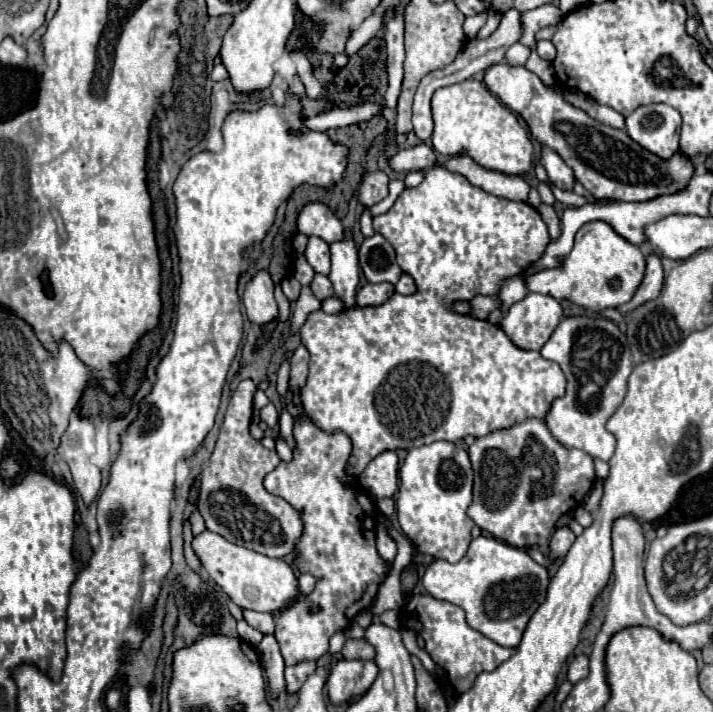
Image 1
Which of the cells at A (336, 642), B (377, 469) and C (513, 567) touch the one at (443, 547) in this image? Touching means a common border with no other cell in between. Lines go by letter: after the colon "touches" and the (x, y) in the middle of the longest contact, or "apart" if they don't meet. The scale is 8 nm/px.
A: apart
B: touches (398, 481)
C: touches (457, 560)

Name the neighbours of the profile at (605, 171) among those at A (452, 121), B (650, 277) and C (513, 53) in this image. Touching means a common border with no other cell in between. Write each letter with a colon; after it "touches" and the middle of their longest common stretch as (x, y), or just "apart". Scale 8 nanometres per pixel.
A: touches (500, 99)
B: apart
C: touches (513, 65)

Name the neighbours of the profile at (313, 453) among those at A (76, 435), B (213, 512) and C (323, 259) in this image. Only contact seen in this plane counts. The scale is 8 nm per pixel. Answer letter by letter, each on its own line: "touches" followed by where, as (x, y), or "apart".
A: apart
B: touches (287, 501)
C: apart

